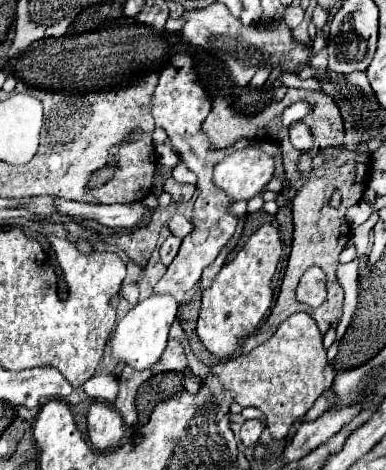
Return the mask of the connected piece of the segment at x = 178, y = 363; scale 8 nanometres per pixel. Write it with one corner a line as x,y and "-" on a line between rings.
168,340
168,346
166,346
166,350
164,350
164,354
162,354
162,358
160,358
160,362
156,362
156,366
152,366
152,368
148,368
148,370
132,370
132,368
124,368
124,378
128,380
128,378
138,378
138,382
144,382
144,380
148,380
150,376
154,376
154,374
158,374
158,372
166,372
166,370
180,370
180,372
184,372
188,366
186,366
186,356
182,354
182,346
180,346
180,342
178,340

